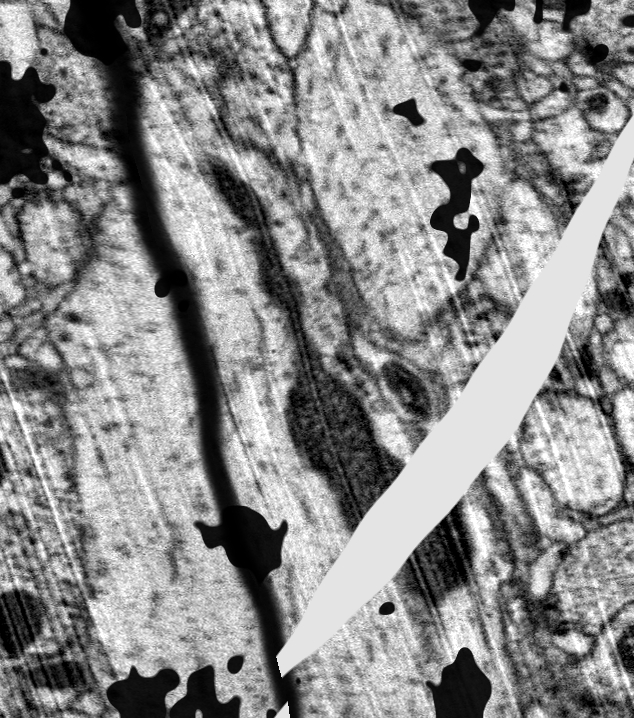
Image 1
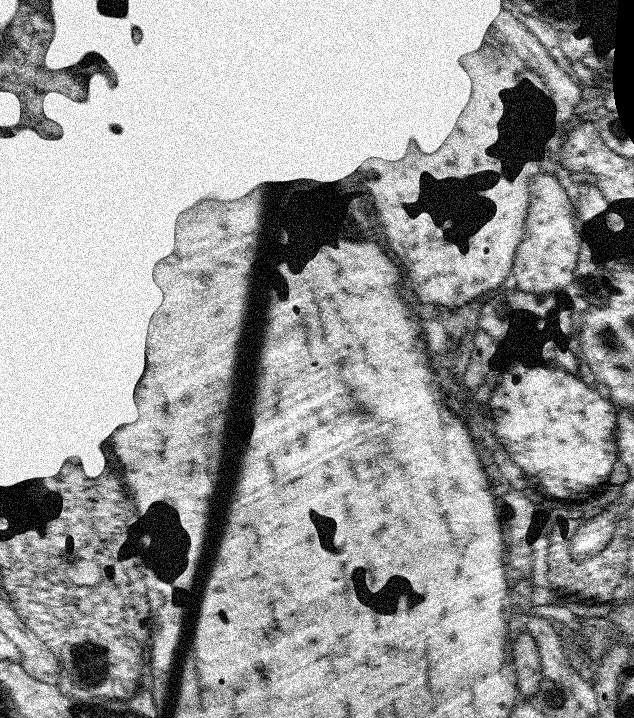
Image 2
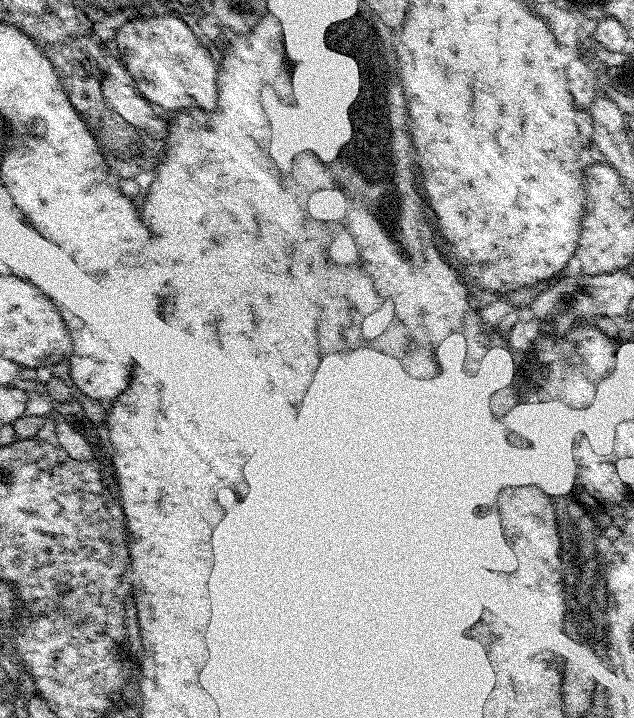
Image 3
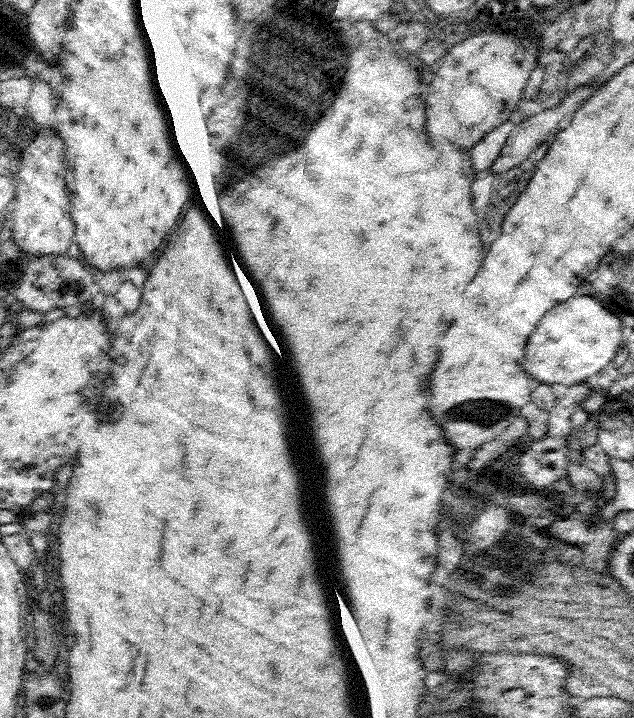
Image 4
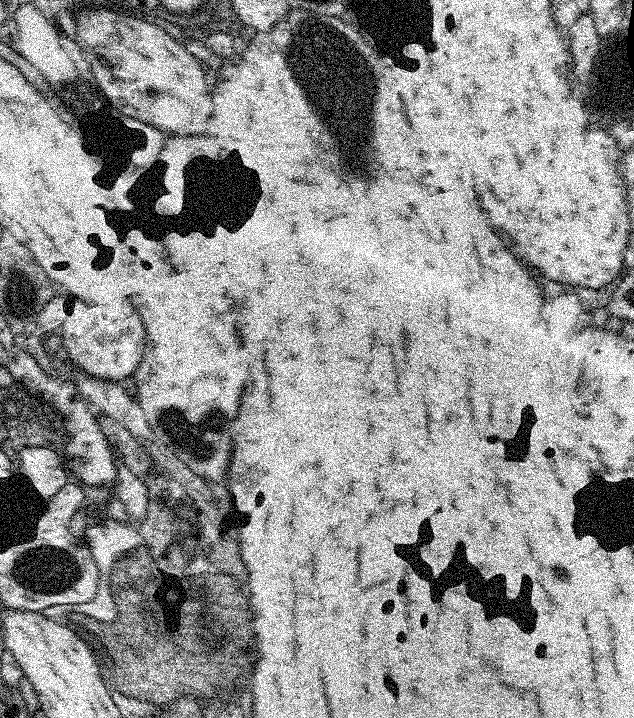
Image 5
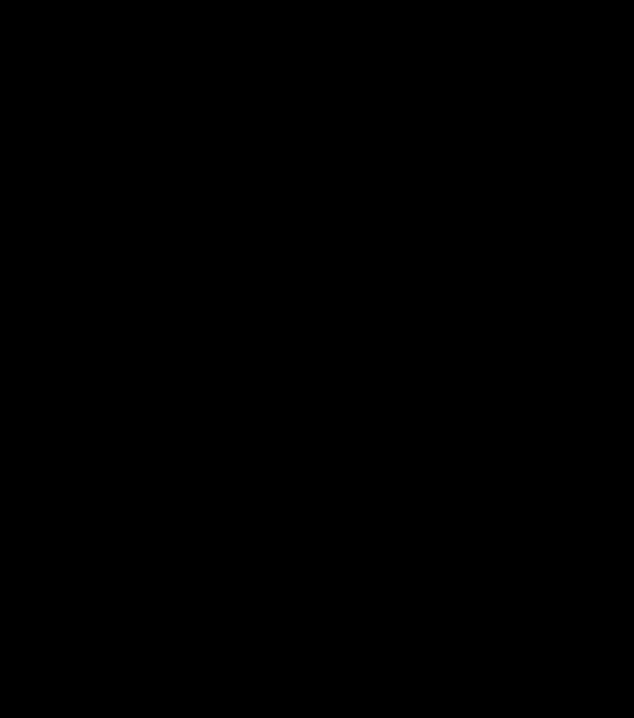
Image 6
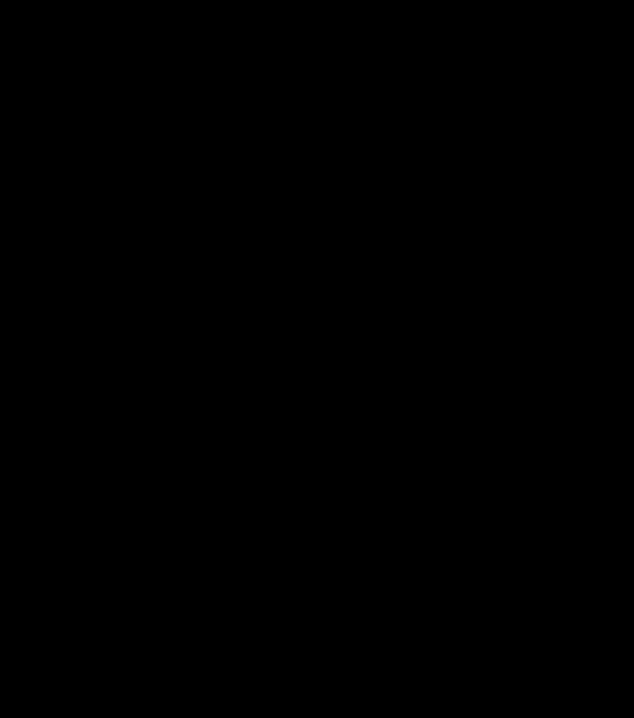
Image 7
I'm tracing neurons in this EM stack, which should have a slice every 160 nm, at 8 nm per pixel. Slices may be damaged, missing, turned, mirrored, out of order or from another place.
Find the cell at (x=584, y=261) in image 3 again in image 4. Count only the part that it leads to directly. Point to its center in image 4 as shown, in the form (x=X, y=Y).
(x=43, y=221)

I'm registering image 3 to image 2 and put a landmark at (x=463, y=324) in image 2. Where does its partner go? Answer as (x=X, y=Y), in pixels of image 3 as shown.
(x=496, y=317)

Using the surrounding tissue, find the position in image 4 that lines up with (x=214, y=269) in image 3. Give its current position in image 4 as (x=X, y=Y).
(x=424, y=316)

